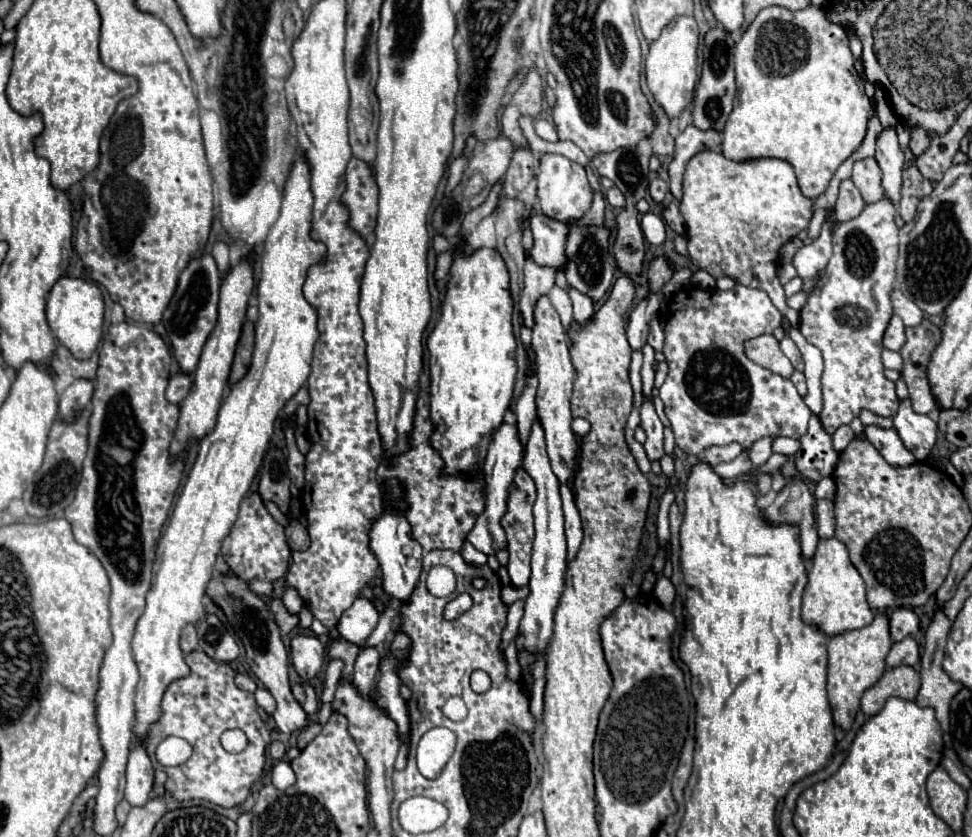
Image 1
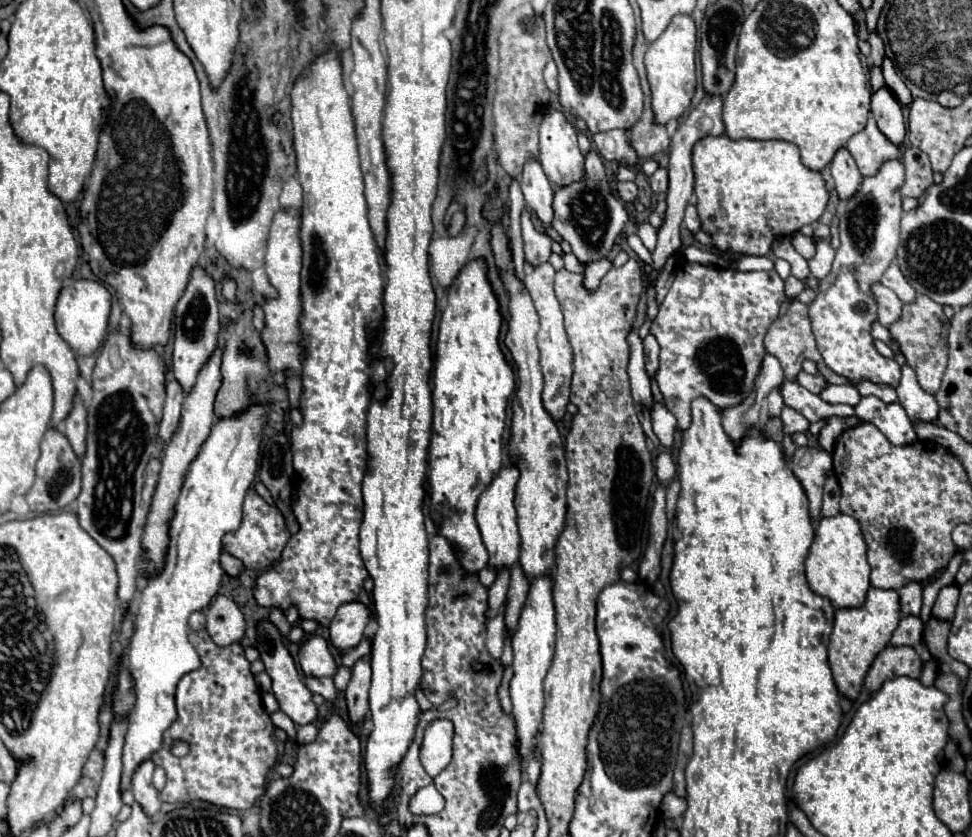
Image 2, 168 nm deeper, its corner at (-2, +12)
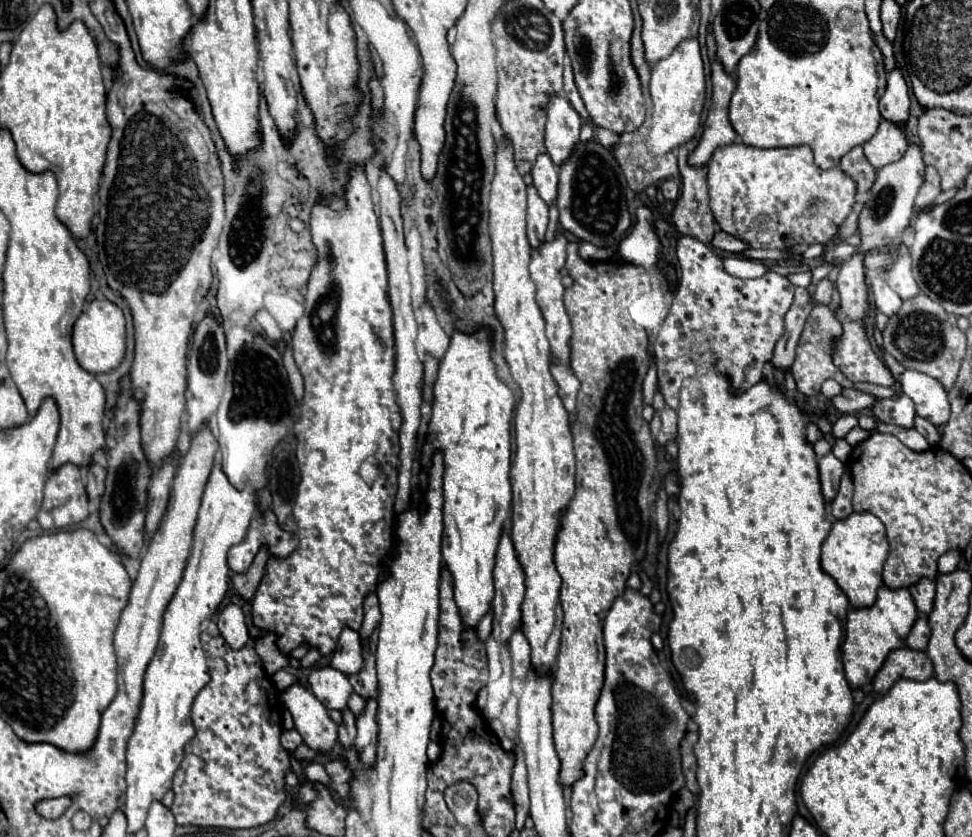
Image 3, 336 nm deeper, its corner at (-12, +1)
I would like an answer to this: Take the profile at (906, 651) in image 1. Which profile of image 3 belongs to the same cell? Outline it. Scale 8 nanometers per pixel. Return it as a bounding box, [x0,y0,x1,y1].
[905,615,931,651]

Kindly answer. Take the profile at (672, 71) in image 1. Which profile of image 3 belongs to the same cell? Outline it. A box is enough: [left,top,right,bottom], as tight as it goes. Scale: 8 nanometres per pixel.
[647,39,705,155]

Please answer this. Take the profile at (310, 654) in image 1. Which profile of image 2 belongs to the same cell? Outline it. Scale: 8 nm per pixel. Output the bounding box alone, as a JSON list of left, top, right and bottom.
[299,636,337,676]

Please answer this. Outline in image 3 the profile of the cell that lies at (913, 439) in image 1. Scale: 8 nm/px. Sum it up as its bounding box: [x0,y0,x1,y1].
[899,371,949,425]

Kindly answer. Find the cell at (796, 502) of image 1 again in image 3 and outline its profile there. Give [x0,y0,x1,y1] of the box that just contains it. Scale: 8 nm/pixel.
[819,455,843,503]

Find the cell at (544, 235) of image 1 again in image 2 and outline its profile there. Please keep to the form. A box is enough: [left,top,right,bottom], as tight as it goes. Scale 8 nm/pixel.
[519,162,553,228]

